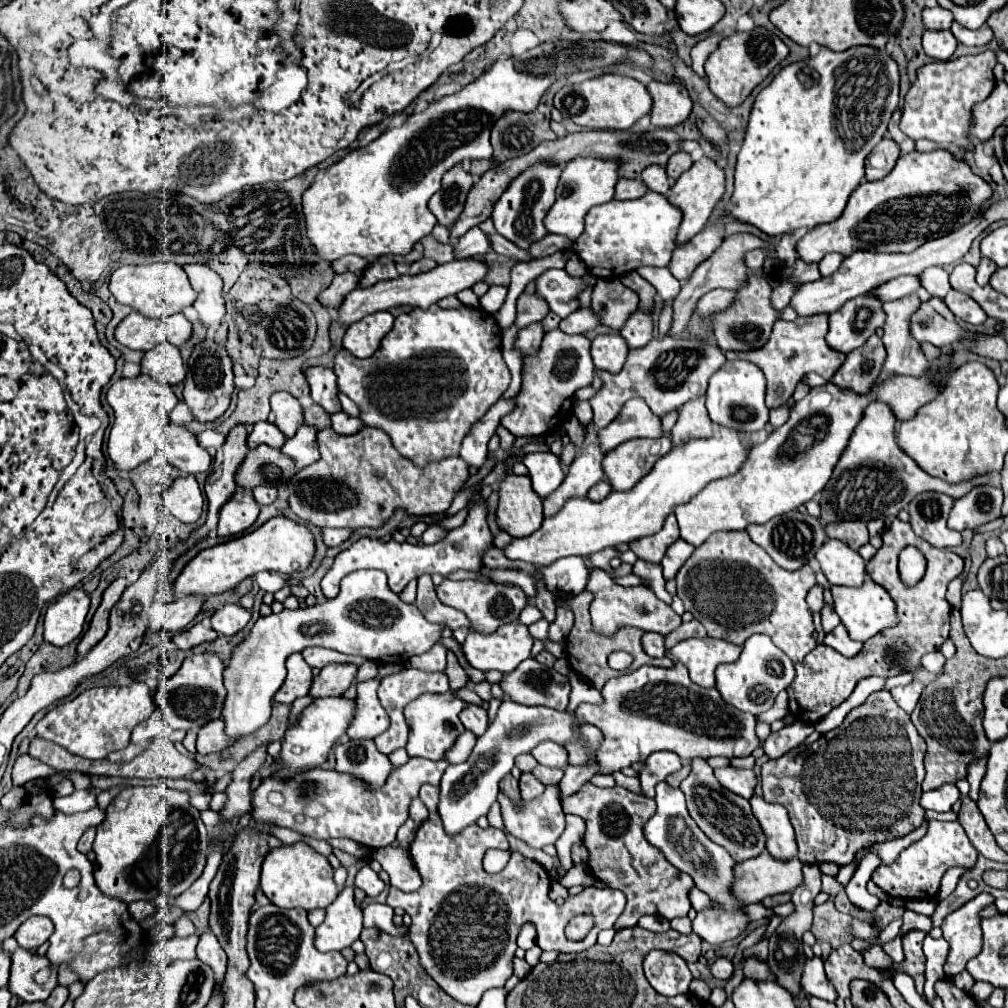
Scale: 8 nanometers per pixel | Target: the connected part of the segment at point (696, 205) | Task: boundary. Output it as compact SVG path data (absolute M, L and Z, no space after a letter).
M703 156L699 162L695 162L691 166L689 172L685 172L685 174L679 176L679 180L675 182L675 186L667 194L667 200L673 206L677 206L677 208L683 210L683 222L681 222L681 228L679 228L679 234L677 234L677 244L689 242L697 232L703 230L703 226L705 226L711 210L715 208L715 204L721 200L723 194L725 194L725 172L711 158Z

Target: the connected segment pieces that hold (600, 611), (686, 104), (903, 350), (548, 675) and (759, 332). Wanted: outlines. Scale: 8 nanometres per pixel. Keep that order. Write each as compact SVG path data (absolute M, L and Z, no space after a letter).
M597 568L589 574L587 590L595 594L595 600L591 602L591 618L593 618L595 632L599 634L607 636L607 634L613 634L619 626L635 626L645 632L657 632L661 636L667 636L671 630L675 630L681 624L681 618L671 610L671 606L661 602L653 594L653 590L645 586L633 586L633 588L617 586L605 570Z
M651 80L647 84L647 90L653 98L653 110L651 110L651 124L659 128L673 128L687 120L691 114L693 102L685 90L683 84L667 84L667 82L655 82Z
M909 294L905 298L883 304L883 310L885 310L885 316L887 316L885 326L883 326L883 332L885 332L883 334L883 344L885 344L885 350L887 350L887 358L885 358L883 370L879 374L879 382L885 382L891 376L899 376L899 374L903 374L903 376L923 376L931 368L931 362L927 362L927 358L921 352L921 344L909 334L911 316L915 314L915 310L919 306L921 306L921 300L917 298L917 294Z
M527 658L511 674L503 674L501 688L513 702L527 704L527 706L547 706L547 708L553 708L553 710L565 710L567 704L569 704L569 692L571 692L567 676L559 674L553 668L547 668L539 662L535 662L535 658Z
M763 274L751 275L748 278L748 284L739 290L735 304L723 312L715 312L715 340L721 350L739 350L739 352L757 350L757 348L765 346L773 324L779 318L795 320L797 312L793 308L775 312L771 306L771 286L767 284L765 276Z

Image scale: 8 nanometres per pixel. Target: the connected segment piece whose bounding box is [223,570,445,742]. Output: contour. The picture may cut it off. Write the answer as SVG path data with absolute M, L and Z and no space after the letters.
M381 570L351 572L341 580L341 594L337 598L327 600L325 604L309 606L309 608L283 610L281 614L269 614L265 618L261 616L255 622L251 634L233 650L233 658L231 658L231 662L229 662L229 666L223 674L225 688L227 688L227 700L225 700L225 706L223 706L225 732L237 742L245 734L255 732L259 726L269 722L273 696L281 688L281 684L285 680L285 674L287 674L285 660L291 654L301 652L307 646L323 646L323 648L337 650L341 654L357 654L357 656L377 660L377 662L383 662L383 664L391 664L391 662L405 664L411 656L417 656L417 654L423 654L423 652L431 650L431 646L437 644L437 640L441 638L443 628L445 628L443 624L427 622L417 606L405 604L397 594L393 594L387 586L385 572L381 572Z

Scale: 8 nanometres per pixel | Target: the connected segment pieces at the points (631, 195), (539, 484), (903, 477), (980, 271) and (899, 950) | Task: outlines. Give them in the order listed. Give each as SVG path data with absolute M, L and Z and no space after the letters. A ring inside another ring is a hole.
M619 178L617 186L615 186L615 198L617 200L635 200L641 198L649 188L645 186L645 182L641 178Z
M543 452L543 454L527 454L523 458L523 464L529 470L529 478L531 478L531 486L533 490L545 498L549 496L565 478L559 458L553 456L551 452Z
M873 402L863 410L861 422L853 430L847 450L841 454L831 480L821 490L821 520L823 524L837 520L863 520L893 518L921 492L943 492L951 498L965 496L977 484L989 484L991 476L977 476L959 484L949 484L941 478L923 472L895 442L895 414L885 402ZM869 504L869 514L867 514Z
M981 258L981 264L977 266L977 284L981 284L981 286L989 284L989 278L991 278L991 274L993 274L995 270L997 270L997 264L995 264L993 260Z
M895 938L895 940L891 940L891 942L887 942L885 946L883 946L883 950L893 958L893 962L895 964L901 964L903 960L905 960L905 956L903 956L903 944L901 944L901 938Z

